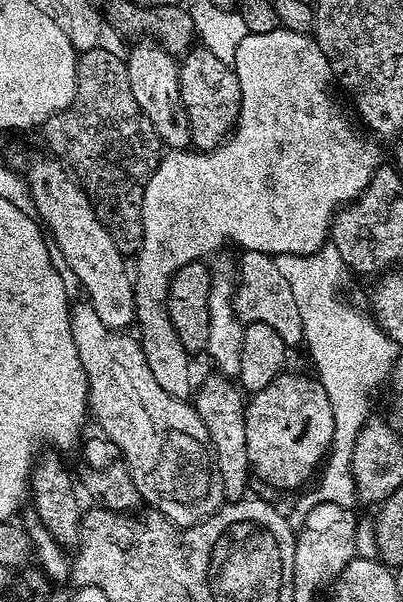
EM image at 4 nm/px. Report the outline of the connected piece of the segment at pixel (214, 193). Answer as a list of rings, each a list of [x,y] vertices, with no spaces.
[[[278,29],[273,32],[267,32],[266,35],[255,35],[249,33],[247,36],[243,36],[243,44],[239,44],[239,52],[235,56],[235,60],[231,63],[234,70],[237,72],[237,79],[239,80],[239,88],[241,89],[241,111],[237,117],[237,124],[233,127],[232,134],[226,138],[225,143],[221,146],[217,146],[214,150],[207,150],[204,152],[198,152],[196,149],[189,148],[184,150],[169,150],[168,153],[164,155],[161,159],[161,163],[155,168],[155,172],[151,176],[151,180],[147,184],[147,188],[143,194],[143,244],[141,245],[140,250],[137,251],[135,255],[135,261],[137,261],[137,272],[135,268],[135,277],[132,279],[132,285],[134,290],[134,304],[136,306],[136,319],[135,319],[135,330],[139,335],[139,341],[141,347],[143,348],[143,356],[147,356],[147,368],[151,368],[151,372],[155,376],[155,381],[159,383],[159,388],[163,388],[163,392],[167,392],[167,396],[173,396],[175,398],[184,398],[188,399],[190,395],[194,393],[195,390],[195,381],[193,382],[193,370],[189,367],[189,361],[191,361],[191,355],[188,350],[185,349],[183,340],[179,336],[179,332],[175,328],[175,324],[171,324],[169,319],[169,306],[167,303],[171,298],[171,287],[173,285],[173,277],[176,276],[178,270],[182,270],[187,264],[192,262],[200,262],[202,260],[208,259],[208,254],[213,254],[216,250],[221,250],[225,245],[230,242],[233,246],[238,246],[238,251],[244,252],[250,250],[251,252],[263,252],[272,256],[279,254],[314,254],[321,246],[326,245],[331,238],[331,227],[333,224],[333,218],[337,214],[338,210],[343,206],[348,206],[349,203],[357,199],[357,197],[363,193],[367,188],[367,184],[375,176],[378,166],[382,165],[383,158],[381,158],[381,150],[372,142],[374,139],[370,137],[368,133],[360,134],[359,131],[353,127],[353,122],[351,119],[345,115],[345,110],[341,107],[341,102],[337,99],[338,91],[335,89],[335,79],[333,73],[331,72],[331,64],[327,60],[327,56],[319,48],[316,38],[310,36],[309,34],[300,34],[299,32],[291,32],[290,30]]]

